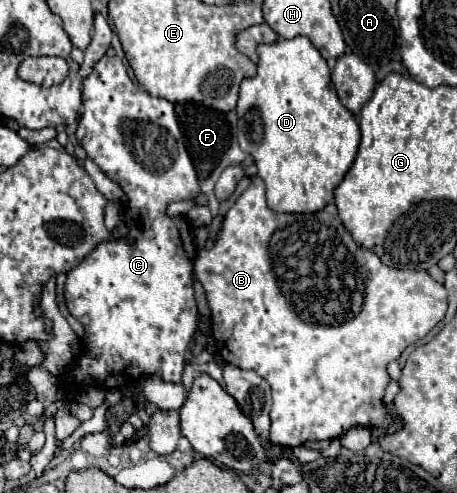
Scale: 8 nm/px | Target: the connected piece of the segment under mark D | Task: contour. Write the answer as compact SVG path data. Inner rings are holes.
M308 37L282 39L274 43L258 45L258 71L240 83L240 97L236 105L238 113L238 141L242 151L248 151L256 165L258 175L266 183L268 207L278 213L312 213L326 207L332 201L334 189L354 163L360 127L356 117L342 105L338 93L330 81L330 69L320 51Z

